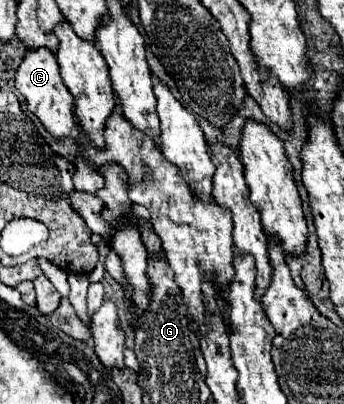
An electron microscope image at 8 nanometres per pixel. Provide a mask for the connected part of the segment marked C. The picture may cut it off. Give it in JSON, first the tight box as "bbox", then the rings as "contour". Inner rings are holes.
{"bbox":[16,50,78,138],"contour":[[[26,50],[26,56],[16,70],[16,88],[26,98],[28,110],[40,118],[52,136],[66,138],[78,134],[74,120],[74,100],[70,98],[70,92],[60,78],[60,66],[50,50]]]}

